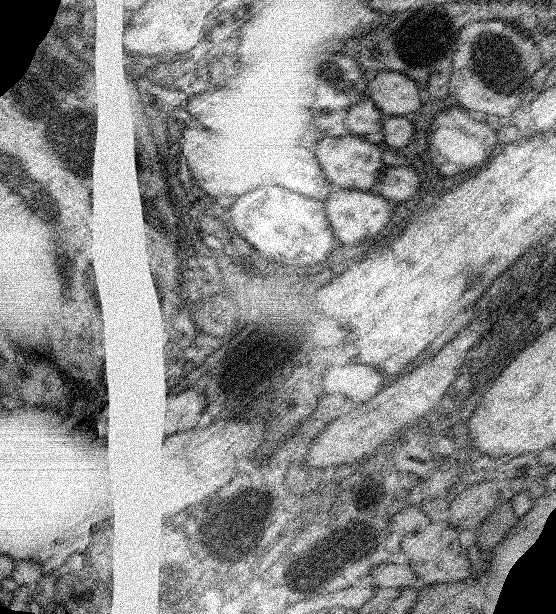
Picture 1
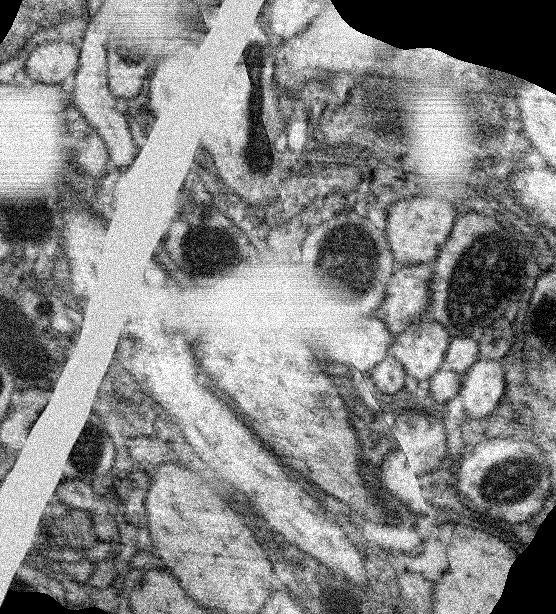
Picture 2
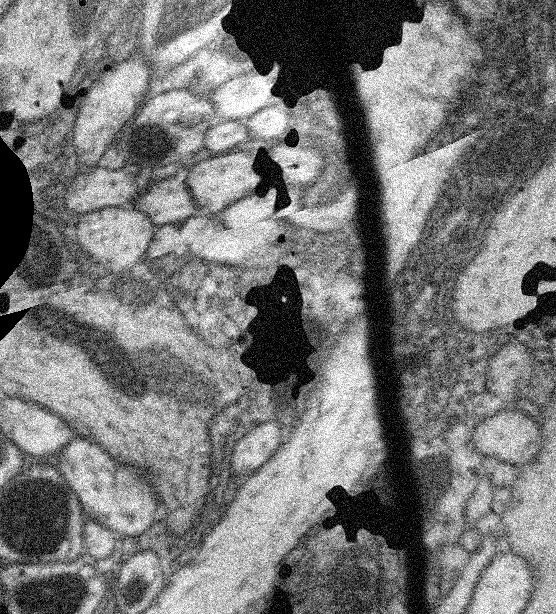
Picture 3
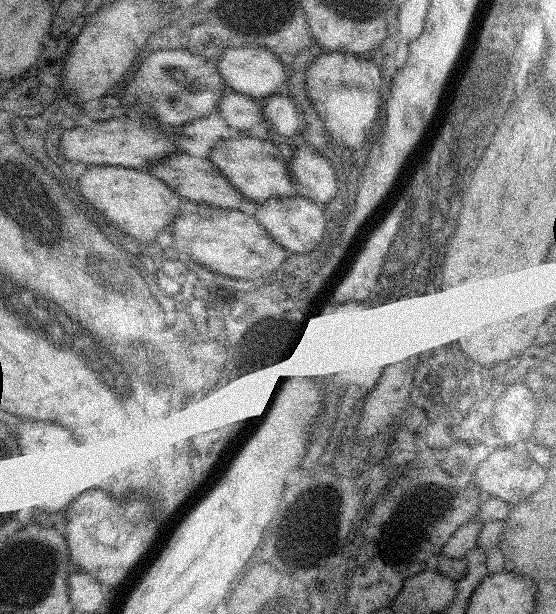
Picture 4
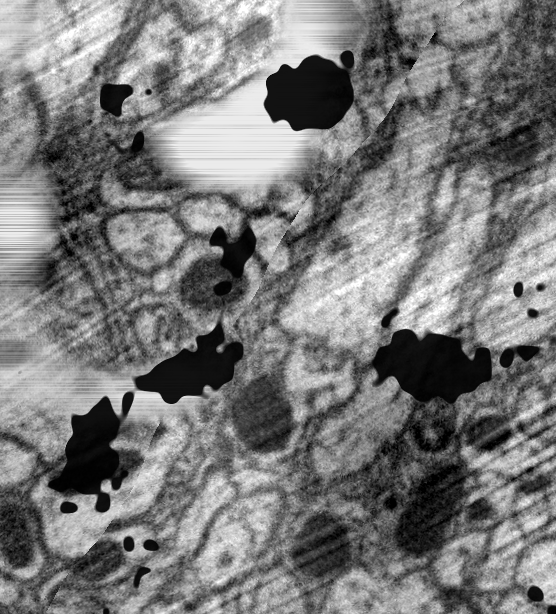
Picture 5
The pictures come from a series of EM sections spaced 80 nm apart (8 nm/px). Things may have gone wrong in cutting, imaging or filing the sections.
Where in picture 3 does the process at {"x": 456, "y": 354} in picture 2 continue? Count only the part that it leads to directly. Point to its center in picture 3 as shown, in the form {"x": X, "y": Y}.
{"x": 225, "y": 135}

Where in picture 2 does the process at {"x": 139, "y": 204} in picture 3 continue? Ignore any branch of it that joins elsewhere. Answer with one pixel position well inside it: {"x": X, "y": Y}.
{"x": 406, "y": 302}

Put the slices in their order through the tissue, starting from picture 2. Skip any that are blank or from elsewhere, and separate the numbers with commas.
2, 5, 1, 4, 3

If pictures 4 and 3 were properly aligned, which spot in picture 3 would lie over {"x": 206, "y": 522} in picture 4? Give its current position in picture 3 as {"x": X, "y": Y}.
{"x": 274, "y": 492}

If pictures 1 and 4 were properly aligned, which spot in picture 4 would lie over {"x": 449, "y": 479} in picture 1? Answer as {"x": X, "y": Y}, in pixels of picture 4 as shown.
{"x": 476, "y": 413}

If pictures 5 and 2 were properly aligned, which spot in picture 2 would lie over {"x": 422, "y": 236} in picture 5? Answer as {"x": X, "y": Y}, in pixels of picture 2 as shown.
{"x": 299, "y": 473}

